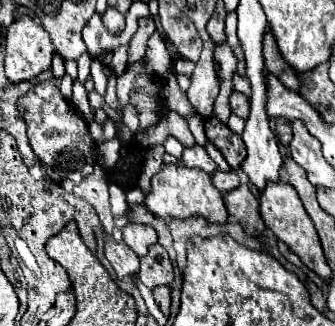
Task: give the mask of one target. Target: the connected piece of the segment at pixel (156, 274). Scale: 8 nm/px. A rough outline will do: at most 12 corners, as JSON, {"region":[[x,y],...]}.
{"region":[[158,242],[140,258],[138,276],[150,290],[174,280],[168,252]]}

